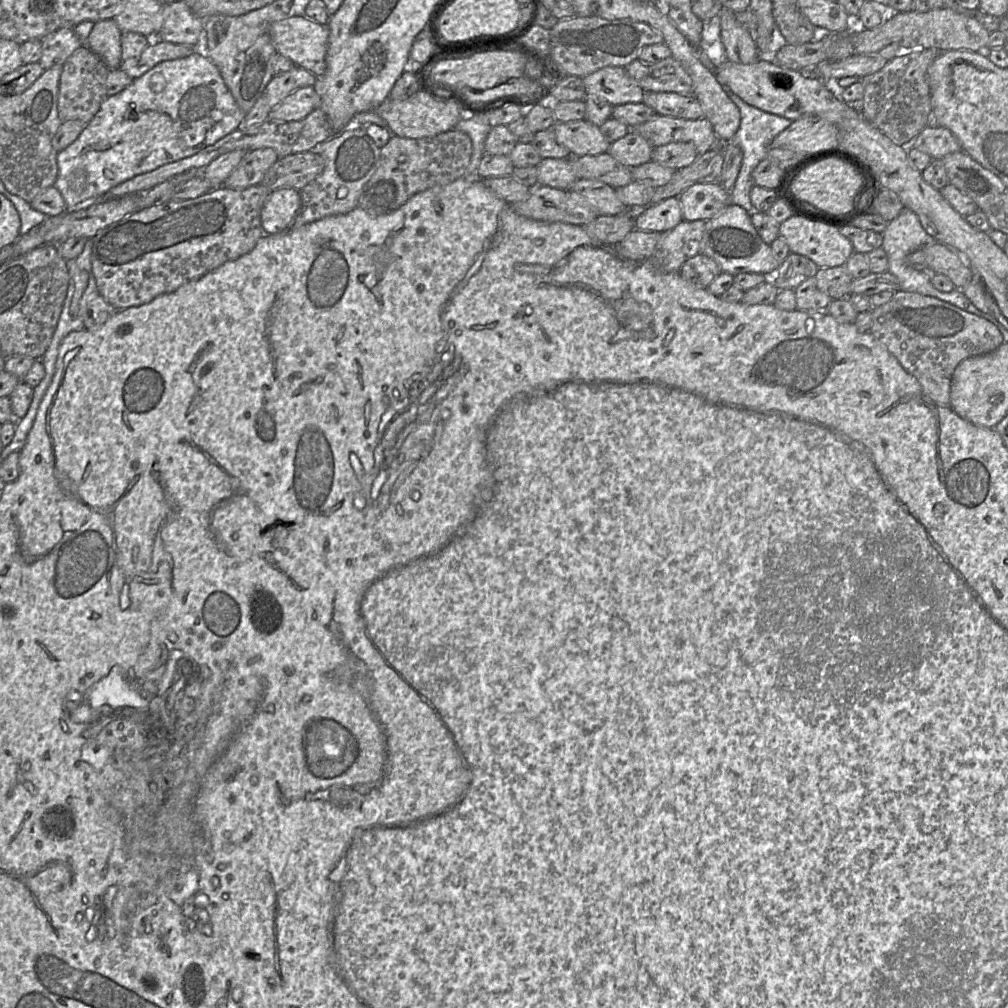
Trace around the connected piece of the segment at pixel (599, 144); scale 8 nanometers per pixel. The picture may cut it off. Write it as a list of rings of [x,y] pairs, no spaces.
[[[587,120],[556,122],[555,125],[550,128],[554,130],[557,142],[570,151],[571,157],[593,156],[606,153],[611,144],[604,138],[599,126]]]

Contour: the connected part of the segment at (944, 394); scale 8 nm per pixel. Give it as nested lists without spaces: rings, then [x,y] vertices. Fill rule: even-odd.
[[[899,289],[890,301],[871,308],[870,312],[872,325],[869,333],[898,360],[908,373],[917,379],[925,398],[943,407],[950,406],[951,380],[958,364],[967,358],[990,353],[1004,343],[999,329],[991,322],[936,297],[917,292]]]

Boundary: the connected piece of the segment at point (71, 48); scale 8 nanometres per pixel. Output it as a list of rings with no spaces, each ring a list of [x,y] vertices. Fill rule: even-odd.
[[[62,28],[52,32],[41,40],[42,56],[39,64],[44,70],[63,65],[82,44],[73,28]]]

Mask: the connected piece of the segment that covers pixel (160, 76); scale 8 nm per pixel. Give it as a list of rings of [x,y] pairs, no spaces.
[[[197,50],[193,54],[175,60],[163,61],[147,71],[139,78],[133,79],[132,83],[121,92],[108,96],[102,103],[100,110],[88,123],[78,138],[67,148],[57,155],[58,176],[54,187],[61,193],[67,209],[79,208],[95,200],[105,200],[104,196],[113,187],[120,183],[158,169],[164,165],[179,161],[192,156],[202,149],[215,144],[217,141],[232,133],[238,128],[246,113],[238,106],[234,97],[227,88],[217,66],[206,56],[202,50]]]

